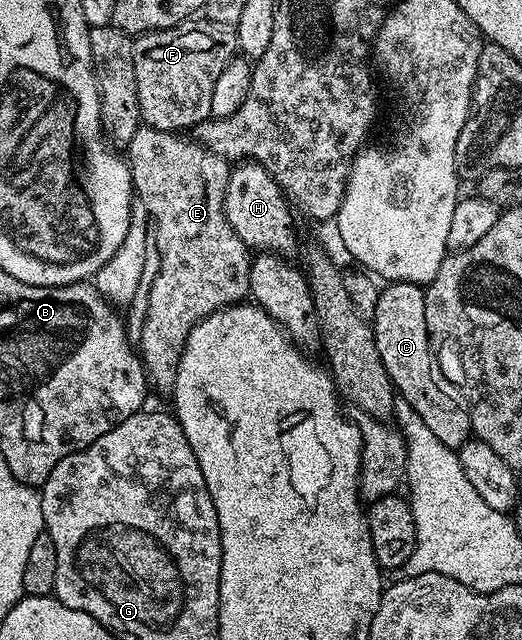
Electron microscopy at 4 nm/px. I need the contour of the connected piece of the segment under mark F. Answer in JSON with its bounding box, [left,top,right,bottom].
[133,18,237,133]

